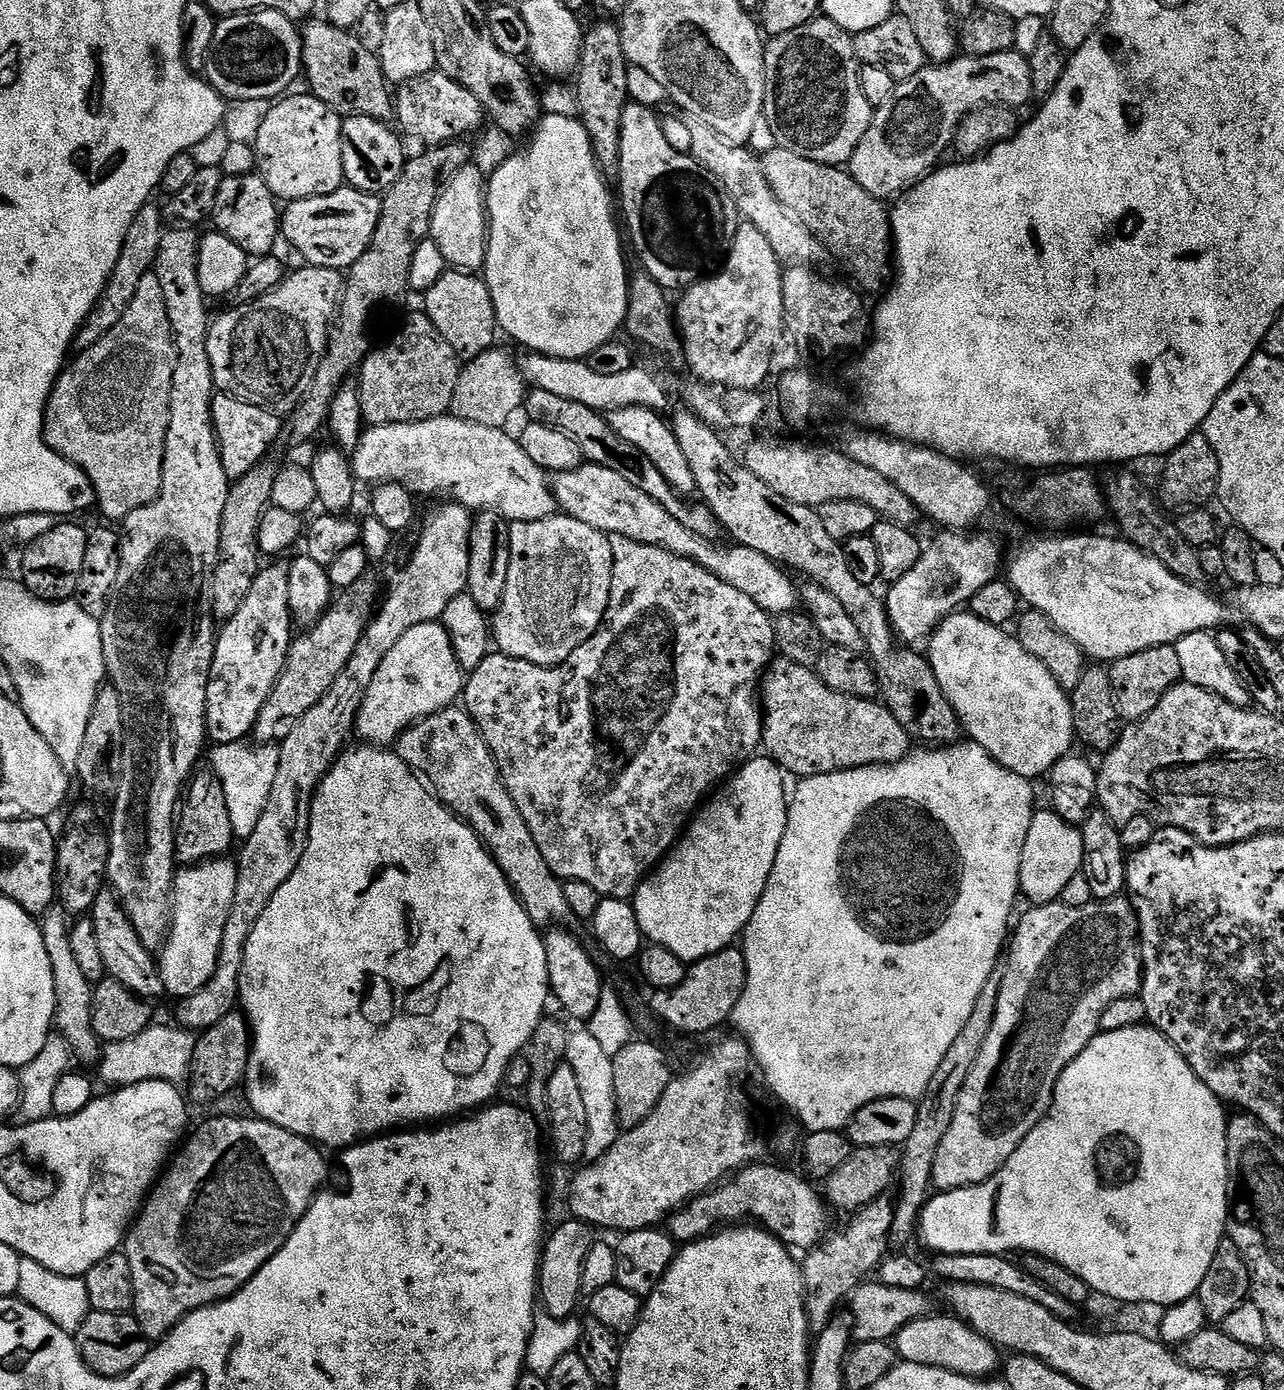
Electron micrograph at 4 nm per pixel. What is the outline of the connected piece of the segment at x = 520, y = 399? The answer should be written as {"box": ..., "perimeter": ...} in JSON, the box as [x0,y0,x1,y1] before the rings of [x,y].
{"box":[450,346,526,428],"perimeter":[[[494,346],[461,367],[450,412],[459,420],[474,422],[478,426],[504,428],[507,420],[523,409],[525,399],[526,381],[520,373],[517,357]]]}

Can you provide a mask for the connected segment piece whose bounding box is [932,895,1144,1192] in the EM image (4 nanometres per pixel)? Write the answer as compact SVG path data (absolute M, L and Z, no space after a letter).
M1118 895L1112 900L1077 908L1057 902L1027 910L1029 912L1021 918L1020 925L1017 928L1015 925L1006 948L1006 963L1002 968L1004 977L994 1022L986 1034L986 1042L982 1042L978 1062L974 1062L966 1086L962 1086L962 1094L958 1094L954 1122L950 1122L950 1130L946 1130L942 1146L938 1146L938 1158L934 1158L933 1185L946 1192L981 1184L1002 1170L1010 1154L1018 1150L1026 1134L1030 1134L1048 1112L1058 1078L1068 1063L1078 1058L1100 1032L1102 1010L1106 1010L1110 1002L1135 996L1140 991L1144 963L1140 960L1140 923L1136 920L1131 900Z

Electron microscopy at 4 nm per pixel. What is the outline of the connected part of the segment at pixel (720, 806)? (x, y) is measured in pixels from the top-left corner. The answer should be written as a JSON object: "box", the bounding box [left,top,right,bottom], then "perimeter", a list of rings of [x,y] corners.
{"box":[634,758,790,962],"perimeter":[[[753,758],[736,769],[731,779],[691,817],[672,851],[636,888],[634,907],[645,941],[672,951],[685,962],[733,947],[732,939],[737,939],[750,922],[766,890],[770,870],[774,870],[774,858],[778,858],[778,846],[782,846],[782,834],[786,834],[790,796],[784,793],[784,769],[771,758],[760,759]]]}

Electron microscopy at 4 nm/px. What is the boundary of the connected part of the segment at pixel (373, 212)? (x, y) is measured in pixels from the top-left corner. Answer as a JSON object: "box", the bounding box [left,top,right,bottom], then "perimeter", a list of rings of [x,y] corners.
{"box":[282,187,381,270],"perimeter":[[[342,187],[334,190],[334,194],[322,194],[314,198],[302,198],[291,201],[282,212],[282,236],[292,243],[292,248],[300,252],[305,265],[314,268],[334,268],[347,270],[366,254],[370,242],[374,238],[374,230],[378,226],[380,217],[381,197],[371,192],[360,192],[357,188]]]}

